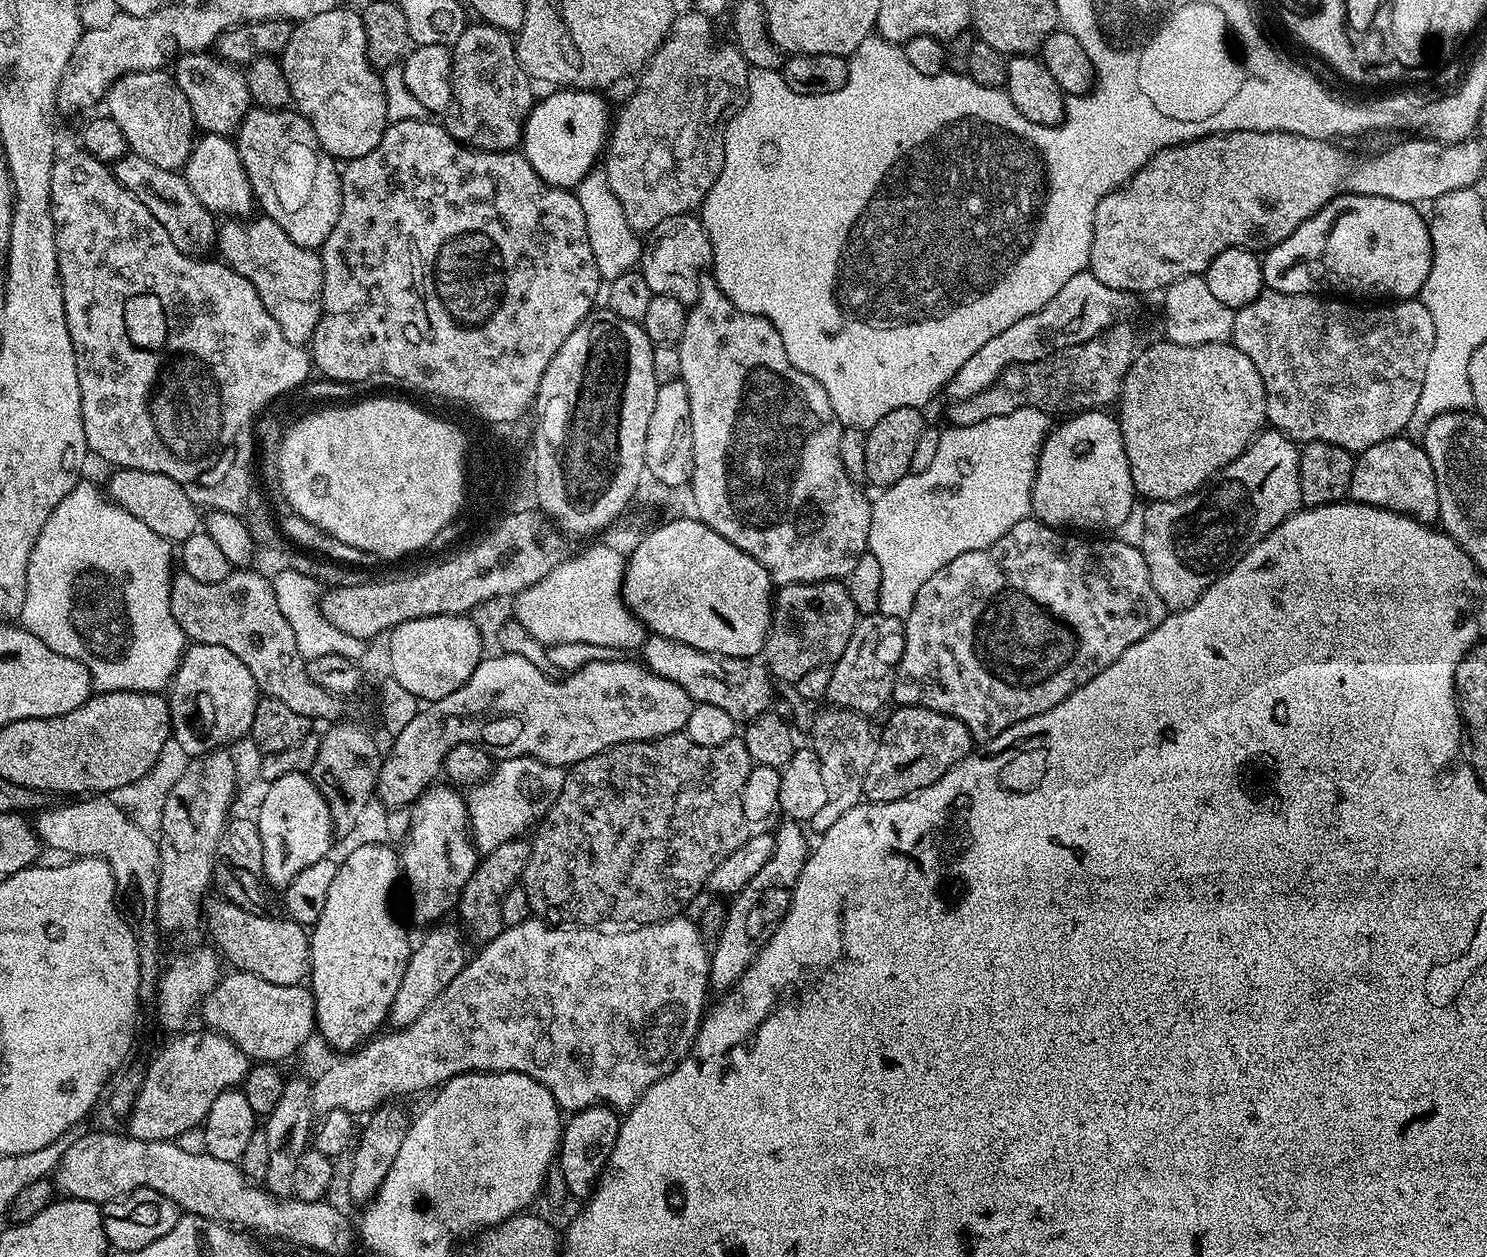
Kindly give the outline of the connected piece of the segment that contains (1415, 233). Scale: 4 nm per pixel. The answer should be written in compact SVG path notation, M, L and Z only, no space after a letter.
M1351 194L1335 196L1322 210L1318 210L1306 222L1302 222L1298 226L1298 230L1294 230L1294 234L1290 234L1290 238L1278 242L1263 253L1262 263L1264 266L1265 289L1269 292L1281 292L1282 294L1294 294L1295 296L1344 294L1340 292L1349 292L1352 296L1385 296L1383 299L1388 302L1399 302L1419 297L1420 291L1423 290L1424 283L1426 282L1426 274L1430 274L1430 266L1432 265L1432 239L1428 229L1429 221L1426 219L1426 216L1424 220L1423 214L1419 212L1420 210L1417 205L1398 202L1394 198L1354 196Z

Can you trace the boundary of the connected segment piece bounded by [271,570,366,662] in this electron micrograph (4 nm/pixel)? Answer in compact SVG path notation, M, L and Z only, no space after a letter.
M292 570L281 571L271 581L275 598L278 601L278 608L285 615L287 622L290 623L290 628L294 630L294 640L298 645L298 652L302 654L305 661L322 658L325 654L340 654L344 658L350 658L357 662L361 661L366 647L365 641L338 630L333 623L330 623L322 615L319 605L322 595L320 582Z

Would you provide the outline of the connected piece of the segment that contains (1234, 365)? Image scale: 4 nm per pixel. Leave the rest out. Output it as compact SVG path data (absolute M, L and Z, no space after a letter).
M1160 338L1157 344L1152 344L1149 348L1141 347L1137 351L1136 357L1132 359L1130 370L1124 379L1124 385L1120 391L1118 401L1118 419L1122 430L1122 442L1126 450L1126 458L1130 462L1130 478L1134 482L1137 493L1141 497L1145 496L1145 501L1153 500L1177 500L1192 495L1207 484L1217 472L1221 472L1227 464L1234 462L1246 450L1246 446L1256 437L1256 433L1261 431L1266 424L1266 390L1262 386L1262 374L1258 374L1254 362L1242 354L1236 345L1229 342L1219 344L1210 342L1206 346L1178 346L1166 338Z

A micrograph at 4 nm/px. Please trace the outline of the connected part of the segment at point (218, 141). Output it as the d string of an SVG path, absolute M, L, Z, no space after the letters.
M209 132L203 133L193 143L182 175L190 190L194 190L198 202L206 206L206 210L224 218L248 218L253 215L254 197L250 178L246 174L246 166L242 166L235 139Z

